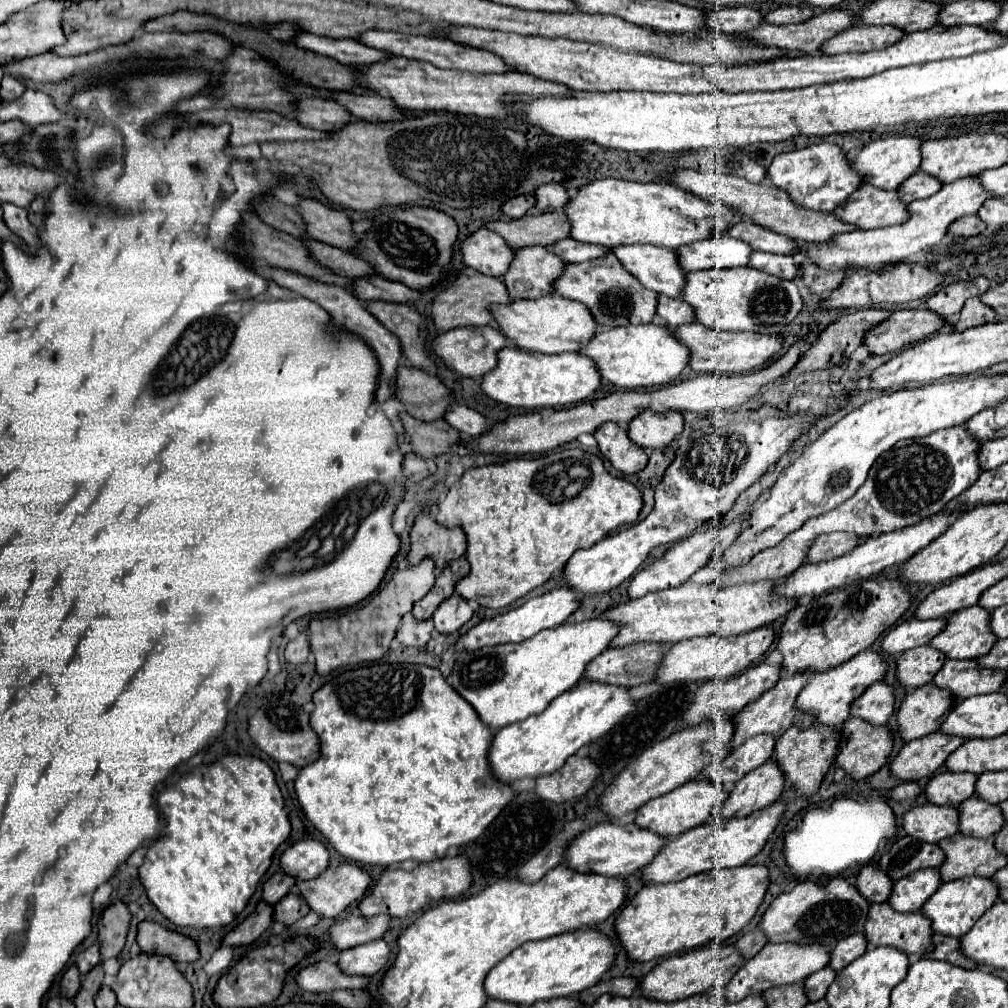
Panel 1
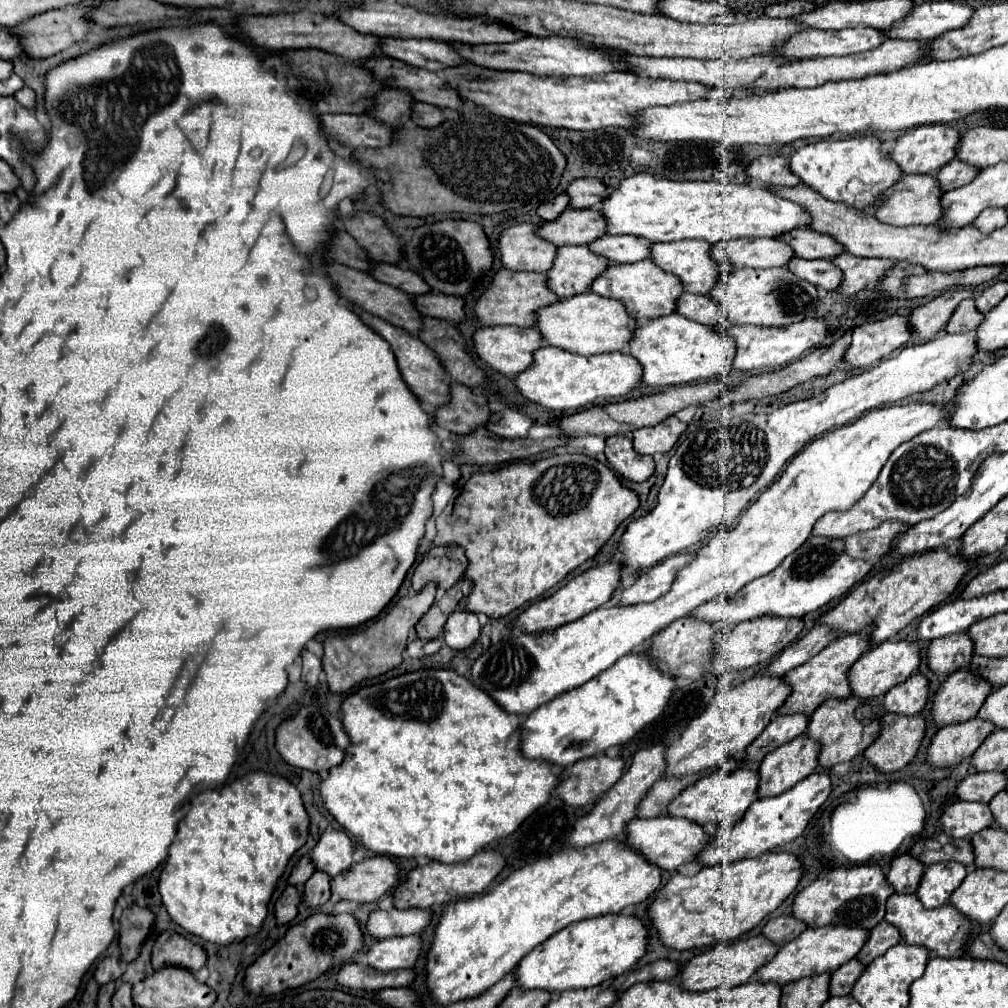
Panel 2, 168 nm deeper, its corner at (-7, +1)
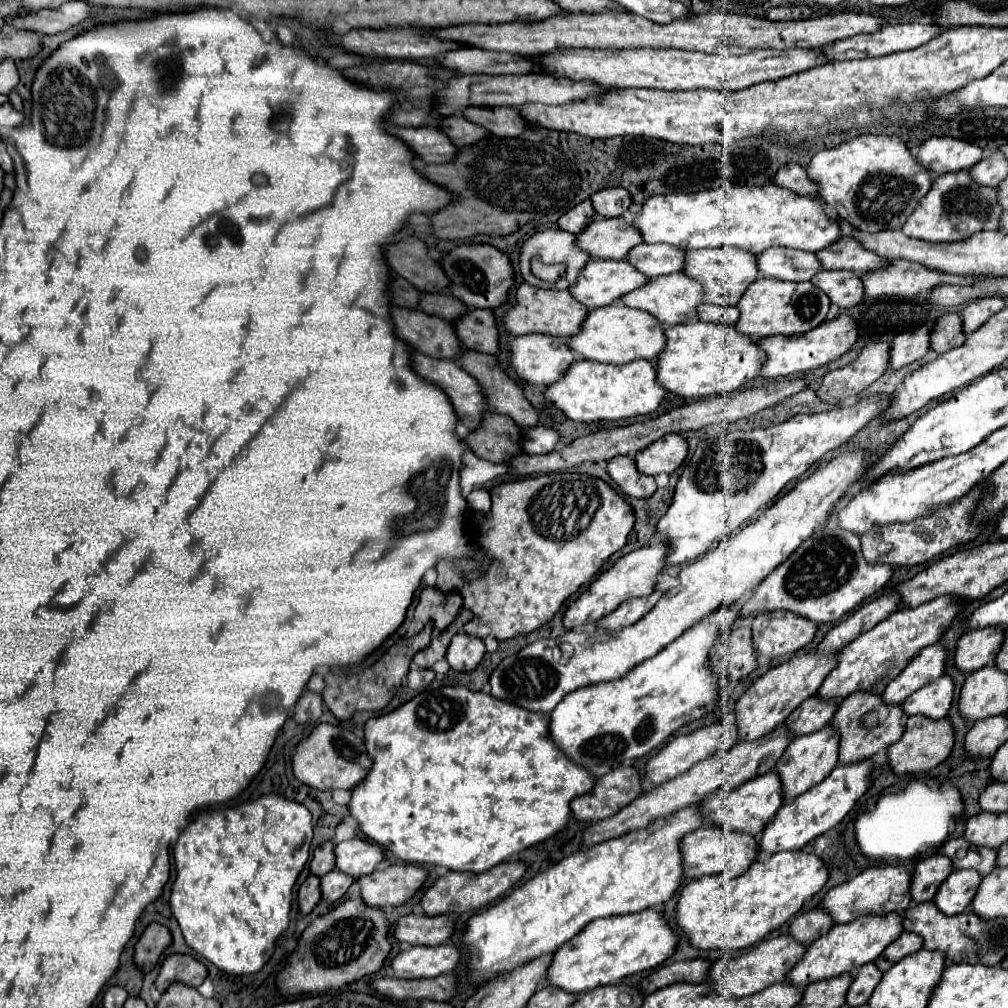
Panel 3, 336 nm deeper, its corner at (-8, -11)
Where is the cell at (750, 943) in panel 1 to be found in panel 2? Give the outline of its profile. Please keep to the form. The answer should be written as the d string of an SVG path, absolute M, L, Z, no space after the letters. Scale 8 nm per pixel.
M779 916L779 918L773 918L765 924L763 936L767 940L771 940L773 944L783 946L783 944L791 942L793 938L797 938L803 930L805 930L805 924L795 920L793 916Z

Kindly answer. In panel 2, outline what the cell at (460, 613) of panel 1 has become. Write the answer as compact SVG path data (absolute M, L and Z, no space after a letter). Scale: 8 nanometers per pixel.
M451 612L445 622L445 642L455 650L471 646L479 636L479 620L471 612Z

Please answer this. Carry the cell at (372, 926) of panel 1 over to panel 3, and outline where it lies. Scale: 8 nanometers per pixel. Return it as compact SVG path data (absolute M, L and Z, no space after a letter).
M408 914L396 924L394 936L408 944L424 944L424 946L438 946L450 940L454 934L454 922L442 916L416 916Z

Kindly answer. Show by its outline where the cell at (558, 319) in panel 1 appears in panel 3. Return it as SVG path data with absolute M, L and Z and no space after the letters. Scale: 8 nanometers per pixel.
M612 304L604 308L596 308L588 314L586 324L578 336L572 336L570 348L586 358L606 364L628 364L632 360L656 360L666 346L666 334L662 324L644 310L634 310L624 304Z

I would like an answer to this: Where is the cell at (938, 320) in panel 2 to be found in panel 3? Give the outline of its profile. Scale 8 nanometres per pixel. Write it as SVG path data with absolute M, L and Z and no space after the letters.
M932 322L914 330L900 332L890 344L888 370L900 370L906 364L922 360L922 356L930 348L930 330L932 330Z

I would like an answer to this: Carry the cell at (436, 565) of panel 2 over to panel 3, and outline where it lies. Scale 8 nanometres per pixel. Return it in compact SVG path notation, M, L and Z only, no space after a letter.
M424 588L420 594L420 604L414 610L416 632L420 632L428 622L432 622L436 630L444 630L452 624L460 608L462 598L458 592L442 594L436 588Z

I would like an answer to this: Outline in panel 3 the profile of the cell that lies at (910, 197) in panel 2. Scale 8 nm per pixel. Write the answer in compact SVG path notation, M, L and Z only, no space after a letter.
M968 170L938 176L910 220L902 226L902 232L926 242L958 242L972 236L974 232L998 230L1002 208L998 208L994 200L998 200L998 188L978 188L978 184L970 180Z

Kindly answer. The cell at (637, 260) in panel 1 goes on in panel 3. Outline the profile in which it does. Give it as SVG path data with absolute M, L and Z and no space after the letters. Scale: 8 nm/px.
M704 248L686 252L684 274L702 282L704 286L704 302L718 306L736 306L746 288L760 276L756 254L746 252L742 248Z

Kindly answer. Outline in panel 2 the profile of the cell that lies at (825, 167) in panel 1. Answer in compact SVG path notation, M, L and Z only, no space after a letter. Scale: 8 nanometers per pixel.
M873 136L811 142L793 154L789 168L803 184L817 190L827 200L843 202L853 208L875 204L875 200L903 176L889 156L881 152L881 142Z

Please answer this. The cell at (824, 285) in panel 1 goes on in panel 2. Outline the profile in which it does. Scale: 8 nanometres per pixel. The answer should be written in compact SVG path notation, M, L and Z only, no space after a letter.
M843 252L839 254L839 258L833 258L833 260L837 260L837 266L843 272L843 280L839 286L839 292L843 296L853 296L859 290L863 290L867 284L879 282L885 276L885 272L893 266L893 262L889 260L859 258L849 252Z

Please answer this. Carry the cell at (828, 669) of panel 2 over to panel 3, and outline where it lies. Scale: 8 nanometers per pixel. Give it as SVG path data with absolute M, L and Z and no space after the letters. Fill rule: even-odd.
M942 596L942 598L934 598L930 602L924 602L916 608L896 610L886 620L878 622L872 630L860 634L856 640L852 640L848 646L842 648L842 652L838 654L838 666L826 676L818 694L822 698L846 698L856 690L882 694L886 684L890 680L894 680L906 668L910 658L914 658L922 648L932 646L942 638L942 634L960 616L964 606L966 606L966 602L962 602L956 596ZM936 618L944 618L942 622L946 624L946 628L934 630L930 634L930 624L932 624L932 628L938 628L938 624L940 624L940 622L936 622Z

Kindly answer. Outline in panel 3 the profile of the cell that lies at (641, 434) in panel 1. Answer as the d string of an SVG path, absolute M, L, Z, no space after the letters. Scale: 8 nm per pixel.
M666 434L648 448L636 454L636 466L646 476L658 476L662 472L672 474L682 466L688 456L688 444L680 434Z

